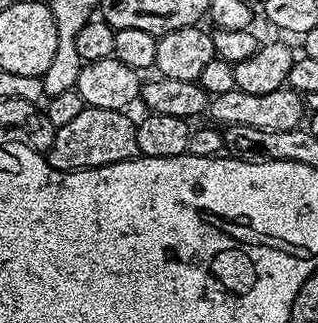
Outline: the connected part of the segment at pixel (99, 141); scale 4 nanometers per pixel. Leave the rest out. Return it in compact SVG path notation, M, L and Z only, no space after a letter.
M85 106L81 110L81 114L77 114L77 118L71 119L65 126L56 128L51 147L45 153L47 160L54 168L62 172L76 172L82 168L100 168L117 162L134 160L139 155L137 130L135 129L136 121L134 119L130 120L127 115L128 113L123 110L101 110L100 108Z

